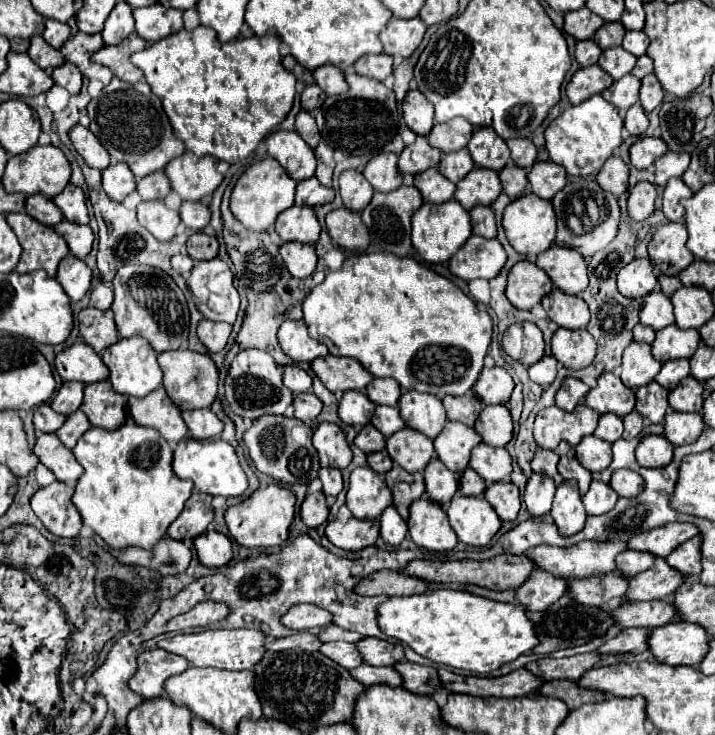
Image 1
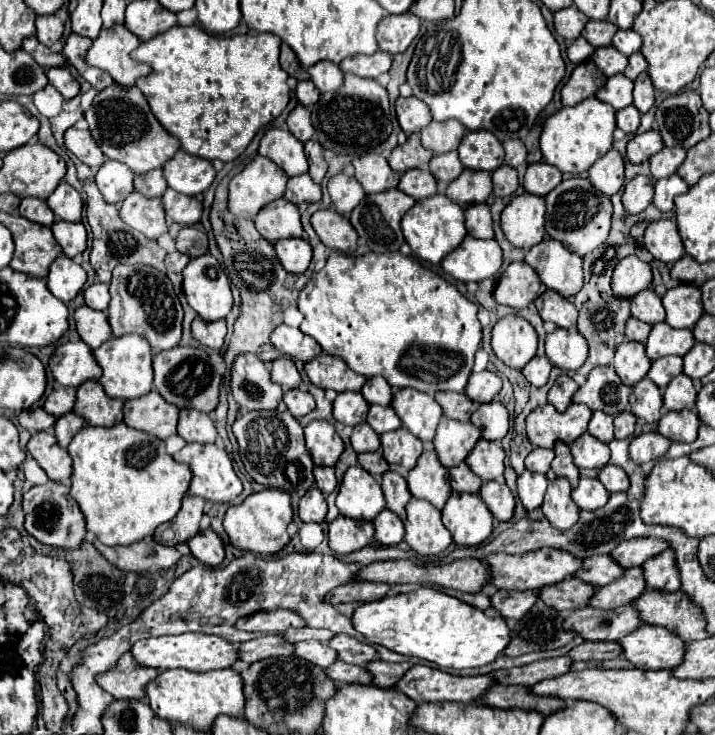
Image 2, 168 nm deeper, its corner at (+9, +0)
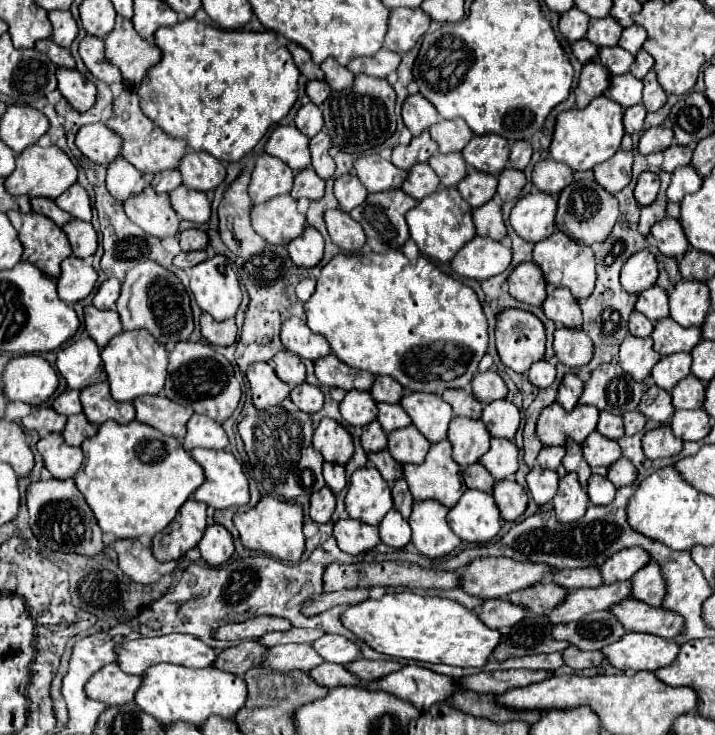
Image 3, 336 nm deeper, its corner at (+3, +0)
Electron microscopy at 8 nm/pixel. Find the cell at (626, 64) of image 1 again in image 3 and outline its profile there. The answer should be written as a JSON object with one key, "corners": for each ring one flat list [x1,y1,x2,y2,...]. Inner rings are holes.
{"corners":[[610,46,610,48,600,48,598,52,600,64,604,64,610,74,626,74,630,72,630,66,634,62,634,56,630,52,626,52,620,46]]}

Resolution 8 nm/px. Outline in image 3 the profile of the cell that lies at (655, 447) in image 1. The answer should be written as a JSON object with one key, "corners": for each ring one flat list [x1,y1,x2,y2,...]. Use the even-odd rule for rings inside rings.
{"corners":[[660,426,644,434,642,448,650,460,656,460,666,456,676,456,682,450,682,440,674,438,670,426]]}

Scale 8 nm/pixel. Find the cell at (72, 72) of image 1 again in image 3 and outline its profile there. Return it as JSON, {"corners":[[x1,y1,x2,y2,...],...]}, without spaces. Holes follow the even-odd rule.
{"corners":[[58,68,56,78,58,78,58,90,70,102,72,108,84,112,94,104,96,86,86,76,82,76,78,70]]}

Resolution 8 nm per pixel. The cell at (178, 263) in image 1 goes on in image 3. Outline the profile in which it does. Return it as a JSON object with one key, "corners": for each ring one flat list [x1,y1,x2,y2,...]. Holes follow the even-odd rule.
{"corners":[[200,250,200,252,180,252,176,258,174,258,174,266,180,268,180,270,190,270,192,266,200,264,206,260,206,252]]}

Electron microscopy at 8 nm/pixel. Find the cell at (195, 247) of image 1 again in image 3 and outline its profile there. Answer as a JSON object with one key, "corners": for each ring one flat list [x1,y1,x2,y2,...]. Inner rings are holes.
{"corners":[[188,228,184,232,180,232,180,248,184,252,190,250,204,250,208,246,208,234,200,228]]}

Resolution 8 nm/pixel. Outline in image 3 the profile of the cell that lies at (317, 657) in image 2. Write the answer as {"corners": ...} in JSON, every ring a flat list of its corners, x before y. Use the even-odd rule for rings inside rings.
{"corners":[[284,644,270,648,268,656,264,658,264,666,280,672,288,670,312,670,320,666,324,658,316,654,312,644]]}

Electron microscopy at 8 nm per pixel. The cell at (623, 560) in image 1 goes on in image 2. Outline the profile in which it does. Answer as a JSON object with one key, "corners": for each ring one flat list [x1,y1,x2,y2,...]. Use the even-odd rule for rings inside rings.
{"corners":[[604,554,604,556,586,558,574,576,596,588,596,586,606,586,608,582,620,578,622,572,624,568,618,566,610,556]]}

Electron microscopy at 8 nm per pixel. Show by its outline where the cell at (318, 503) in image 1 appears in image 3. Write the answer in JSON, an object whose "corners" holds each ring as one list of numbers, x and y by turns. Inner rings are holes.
{"corners":[[324,486,322,490,312,494,310,500,310,518,318,524,326,524,332,518,332,512,336,508,336,496,332,494,332,490,328,490,328,486]]}

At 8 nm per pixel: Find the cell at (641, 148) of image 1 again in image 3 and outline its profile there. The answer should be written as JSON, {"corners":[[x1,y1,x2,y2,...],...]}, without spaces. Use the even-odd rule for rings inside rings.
{"corners":[[656,126,656,128,650,128,642,134,640,138,640,144,638,144,638,152,642,156,648,156,652,152,662,152,666,150,670,144,674,142,674,134,670,128,662,128,662,126]]}

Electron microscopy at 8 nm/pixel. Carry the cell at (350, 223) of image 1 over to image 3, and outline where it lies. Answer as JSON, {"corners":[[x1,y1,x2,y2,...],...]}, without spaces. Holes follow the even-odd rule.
{"corners":[[340,208,328,210,324,214,324,222,336,246,340,246,346,252,360,252,360,248,366,242,364,230,360,230,360,224,356,224,356,220,352,220,348,212]]}

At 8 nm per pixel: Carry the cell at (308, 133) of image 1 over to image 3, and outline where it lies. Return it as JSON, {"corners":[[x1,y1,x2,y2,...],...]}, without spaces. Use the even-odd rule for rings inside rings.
{"corners":[[308,102,308,104,304,104,304,106,298,110,298,114,296,114,296,128,298,128,302,134,306,134,308,138,312,138,316,132,320,132,322,126,324,126,322,114,320,114,320,110,318,110,316,104]]}

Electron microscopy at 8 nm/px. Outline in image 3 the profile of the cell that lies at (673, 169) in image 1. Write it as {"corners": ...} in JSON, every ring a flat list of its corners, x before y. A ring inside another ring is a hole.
{"corners":[[672,144,670,148,664,150,664,164,662,164,662,170,664,172,674,172,676,168,680,166,686,166,692,158,692,146,678,146,678,144]]}

